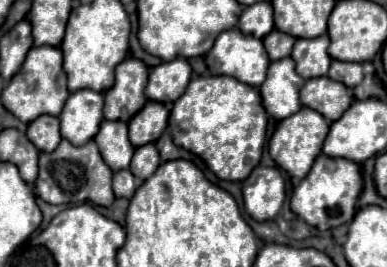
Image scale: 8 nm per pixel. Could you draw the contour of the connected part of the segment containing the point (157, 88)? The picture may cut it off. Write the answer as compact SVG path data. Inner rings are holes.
M187 60L163 62L151 70L147 84L147 100L173 104L187 88L191 80L191 66Z

